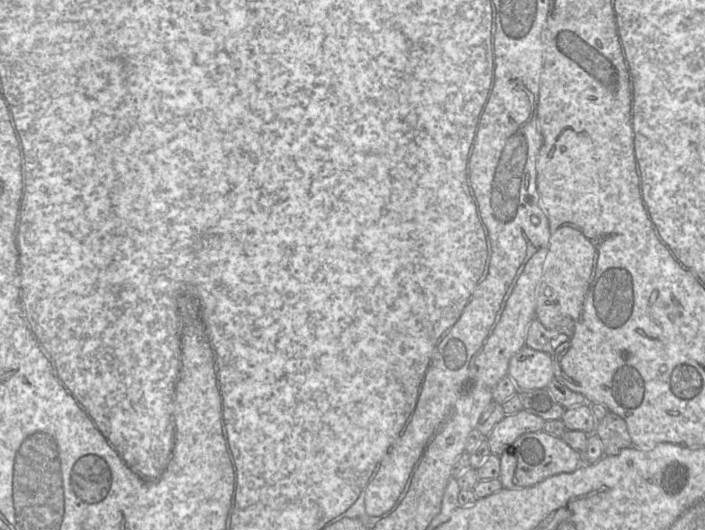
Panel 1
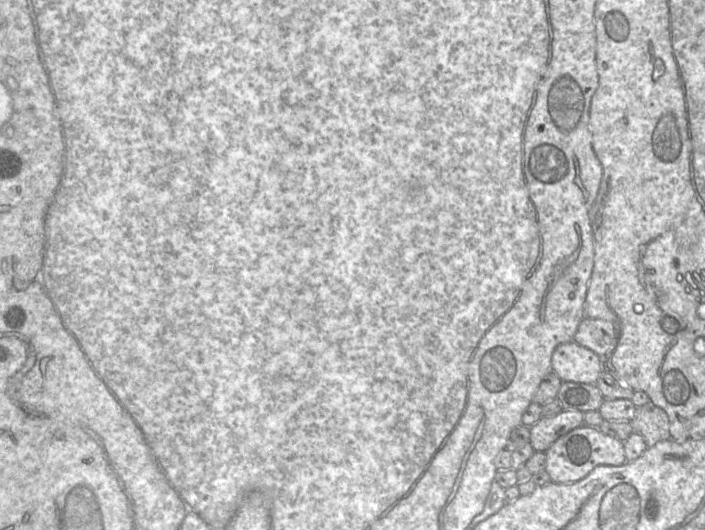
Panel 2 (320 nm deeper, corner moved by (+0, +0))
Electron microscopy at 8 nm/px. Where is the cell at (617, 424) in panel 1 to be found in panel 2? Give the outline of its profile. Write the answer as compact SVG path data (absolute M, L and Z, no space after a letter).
M652 402L637 407L630 423L633 433L641 435L648 446L670 439L668 416Z

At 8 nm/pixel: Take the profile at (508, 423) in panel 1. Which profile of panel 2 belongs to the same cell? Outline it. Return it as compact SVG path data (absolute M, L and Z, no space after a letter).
M561 411L552 417L542 417L530 427L530 445L535 452L545 452L559 437L583 425L583 412Z

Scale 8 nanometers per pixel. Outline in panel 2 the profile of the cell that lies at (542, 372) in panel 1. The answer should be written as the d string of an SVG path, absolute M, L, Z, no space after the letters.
M575 342L558 345L551 357L552 372L562 381L595 384L602 373L603 360L592 350Z

